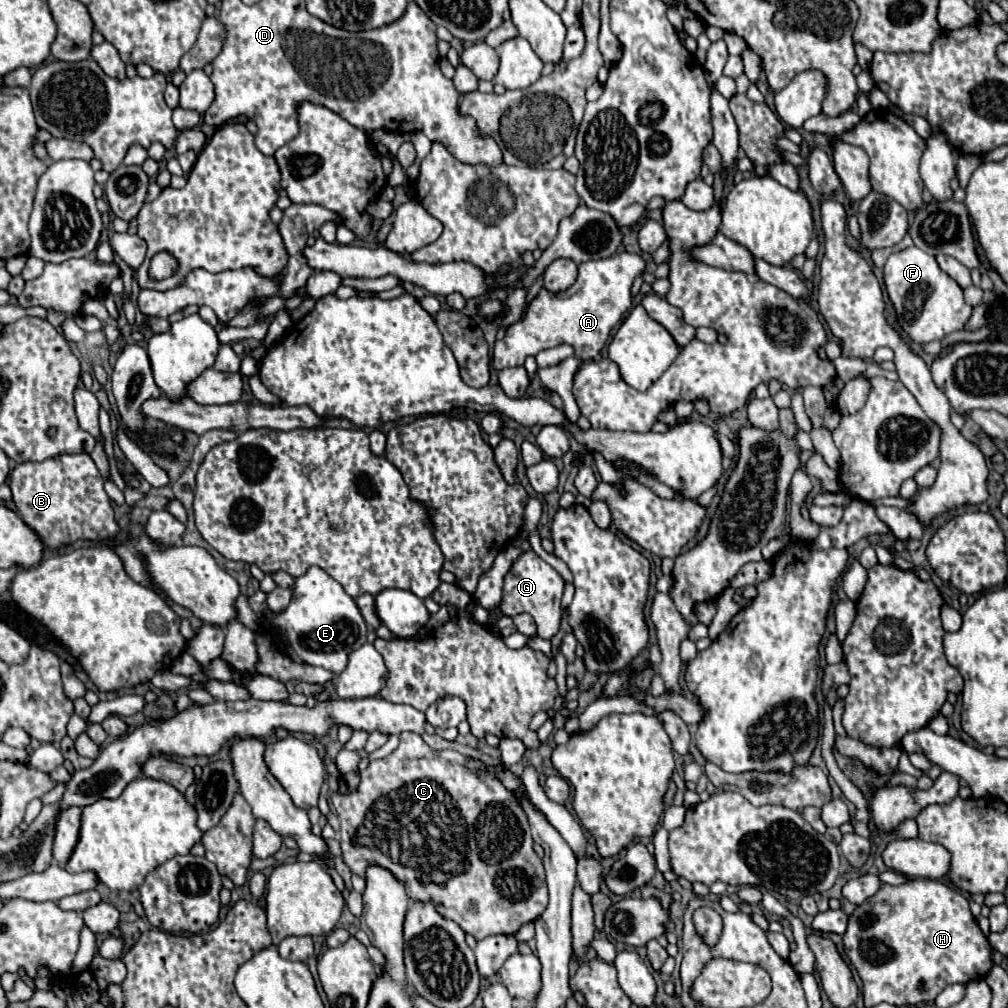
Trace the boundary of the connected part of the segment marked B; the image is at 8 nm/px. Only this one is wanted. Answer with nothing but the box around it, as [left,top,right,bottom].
[9,452,119,548]

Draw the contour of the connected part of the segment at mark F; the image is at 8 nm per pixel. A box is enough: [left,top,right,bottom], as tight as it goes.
[883,246,973,344]

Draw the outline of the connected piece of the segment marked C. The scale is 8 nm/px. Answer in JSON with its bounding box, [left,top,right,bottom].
[331,732,547,940]

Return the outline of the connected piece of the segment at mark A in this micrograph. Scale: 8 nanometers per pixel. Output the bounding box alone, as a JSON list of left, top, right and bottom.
[495,252,645,370]

